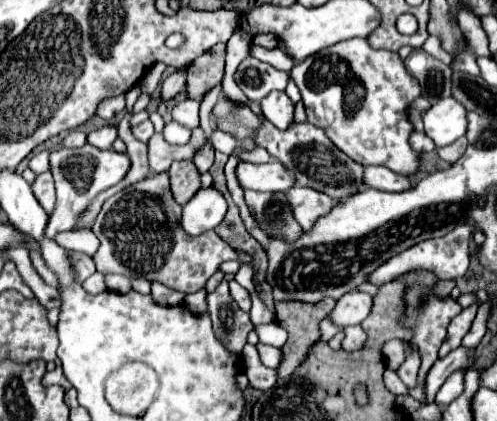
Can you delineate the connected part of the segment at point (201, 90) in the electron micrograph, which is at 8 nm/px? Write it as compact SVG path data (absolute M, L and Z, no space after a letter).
M216 45L208 53L208 61L198 59L190 65L186 89L188 89L188 95L192 99L202 101L204 95L222 81L222 77L224 77L224 53L226 53L226 47Z

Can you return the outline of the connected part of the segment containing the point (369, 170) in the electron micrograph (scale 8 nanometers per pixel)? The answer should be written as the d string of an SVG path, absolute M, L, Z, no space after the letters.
M368 165L364 167L364 185L380 191L406 191L410 187L408 177L390 171L388 167Z

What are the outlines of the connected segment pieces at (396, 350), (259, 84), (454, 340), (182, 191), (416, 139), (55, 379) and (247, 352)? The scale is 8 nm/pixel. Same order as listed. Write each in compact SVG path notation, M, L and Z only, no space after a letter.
M390 339L390 341L386 341L384 347L382 347L382 355L386 357L388 365L398 367L404 361L404 357L406 357L406 353L404 353L404 341L402 339Z
M246 57L238 65L234 73L234 81L244 91L248 101L258 103L260 99L264 99L264 95L268 95L268 91L274 91L274 89L284 91L288 83L288 73L278 71L272 65L262 63L258 59Z
M478 303L462 309L462 311L450 321L448 335L446 335L446 339L444 339L442 347L440 347L440 357L444 357L446 353L450 353L452 349L460 347L462 337L464 337L464 335L470 331L470 327L472 327L472 321L474 321L474 317L476 317L476 311L478 311Z
M176 161L170 167L170 181L172 181L172 195L174 199L184 205L192 195L200 189L200 173L192 161Z
M412 131L412 135L410 135L410 147L414 151L418 151L418 153L422 153L422 151L434 151L436 149L436 145L432 143L432 139L428 139L420 131Z
M56 365L54 371L48 371L48 373L44 375L44 385L62 385L64 389L70 387L70 383L68 383L68 379L64 377L60 365Z
M246 345L244 351L242 351L242 361L244 361L244 373L248 375L250 379L250 385L254 389L260 389L260 391L268 391L274 383L276 383L276 369L268 369L262 365L260 361L260 355L256 351L254 345Z

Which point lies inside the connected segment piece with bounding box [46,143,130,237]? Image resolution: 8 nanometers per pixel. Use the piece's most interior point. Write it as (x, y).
(80, 174)

